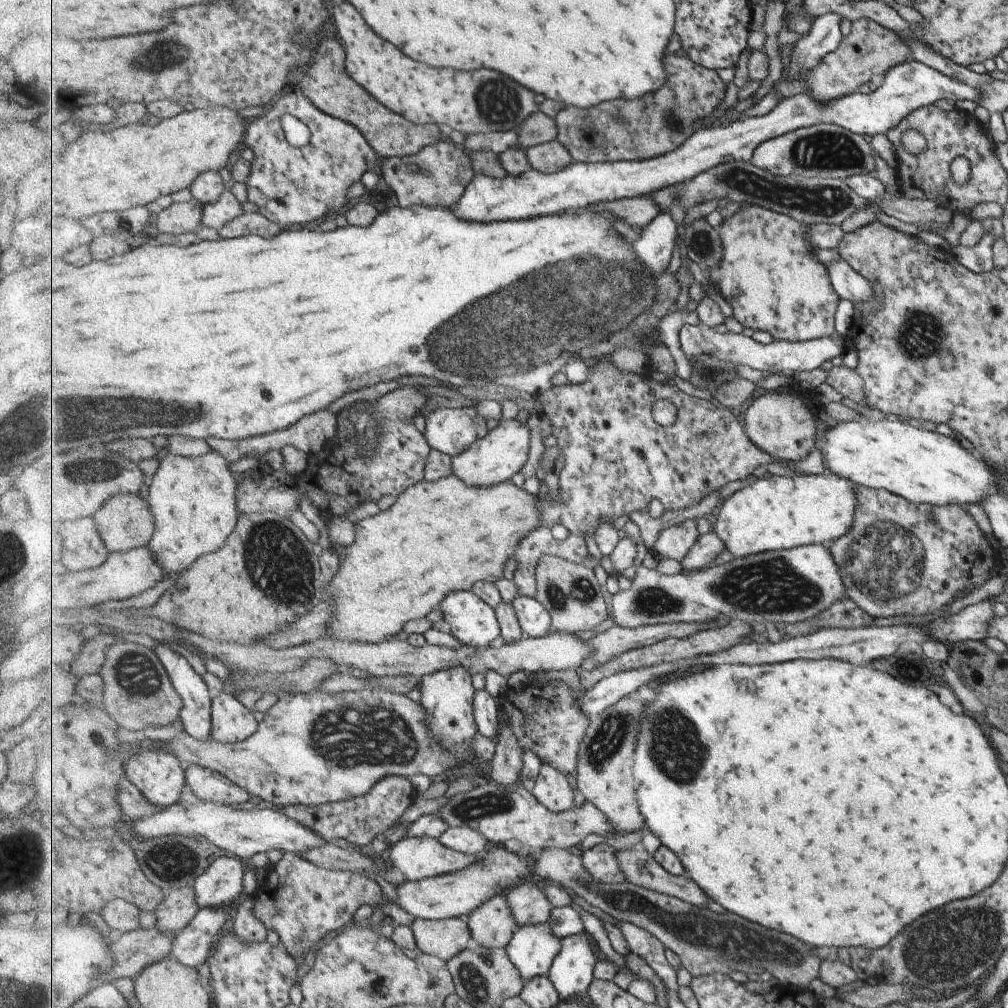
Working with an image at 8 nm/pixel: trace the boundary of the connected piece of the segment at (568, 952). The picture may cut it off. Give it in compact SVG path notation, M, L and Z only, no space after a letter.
M585 931L561 939L563 950L557 954L549 978L559 992L559 998L565 1002L588 992L595 980L593 970L600 959L591 946L591 940L598 946L591 934Z

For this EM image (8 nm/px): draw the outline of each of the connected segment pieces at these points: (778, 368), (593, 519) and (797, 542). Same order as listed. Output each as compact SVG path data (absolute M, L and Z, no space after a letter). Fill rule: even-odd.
M704 323L695 325L686 324L679 332L681 340L681 350L689 358L691 356L699 357L708 355L718 357L723 361L730 361L735 364L743 364L761 372L782 372L787 376L795 376L799 372L813 370L820 366L825 360L831 360L840 354L843 354L843 340L839 334L833 334L823 338L815 338L812 340L793 342L775 340L768 345L756 342L749 335L734 334L727 332L726 334L717 332Z
M602 360L599 364L590 364L588 365L587 379L584 383L581 384L572 384L568 383L564 386L555 386L551 390L547 390L545 394L539 395L539 404L543 406L542 414L546 416L551 421L552 434L556 437L556 442L558 449L562 453L566 463L560 472L558 478L558 499L559 500L549 500L549 498L544 494L542 490L542 499L541 502L537 502L539 510L543 510L541 514L541 526L537 528L537 532L533 534L527 534L521 542L519 542L519 548L515 550L514 559L518 562L517 570L513 575L512 582L517 586L518 595L527 595L533 598L536 598L538 592L537 579L536 579L536 570L540 560L546 555L559 555L560 557L565 557L566 559L571 560L571 562L582 563L587 556L587 536L595 537L595 532L599 528L599 524L603 520L617 520L621 516L630 516L635 512L635 510L645 510L653 498L657 498L667 510L683 510L683 508L689 508L693 504L699 504L703 498L707 498L709 494L713 494L715 490L723 488L725 484L731 484L731 482L737 482L737 480L745 481L752 477L751 474L759 468L759 465L772 465L779 464L779 466L785 466L793 472L800 472L795 465L785 464L781 460L776 460L773 456L769 456L767 452L763 452L757 444L749 438L746 430L743 430L743 426L739 424L739 413L732 411L729 407L722 405L719 401L715 401L713 397L711 398L697 398L697 394L687 394L683 392L681 388L676 388L672 382L657 382L653 378L649 377L648 371L651 368L648 367L648 370L639 375L639 374L625 374L621 372L612 361ZM661 399L669 399L669 402L673 402L677 406L677 410L680 411L680 420L677 421L677 424L673 426L661 426L661 422L655 420L655 404ZM557 524L563 526L568 530L568 535L564 540L557 540L553 536L553 526Z
M827 469L813 475L766 474L726 499L713 529L737 558L803 545L827 545L852 529L857 506L853 485Z

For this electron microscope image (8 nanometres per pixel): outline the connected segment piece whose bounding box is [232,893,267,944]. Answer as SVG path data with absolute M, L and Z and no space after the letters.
M255 893L247 895L235 913L232 930L243 942L266 942L267 927L253 912Z

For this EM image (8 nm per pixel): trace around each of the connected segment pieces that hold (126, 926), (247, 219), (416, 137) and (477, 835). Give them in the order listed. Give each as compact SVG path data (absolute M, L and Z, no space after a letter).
M113 899L100 913L113 934L120 935L140 928L141 910L128 899Z
M245 213L234 218L218 231L223 239L241 238L259 235L263 238L275 238L281 234L283 227L268 219L263 213Z
M333 38L323 41L316 48L314 60L304 71L298 84L303 88L303 94L317 108L345 122L355 124L378 154L385 158L416 155L423 152L427 146L445 140L444 132L441 131L442 126L409 122L409 119L403 118L396 111L379 104L359 82L351 78L345 62L347 54L344 44Z
M471 826L451 827L440 838L441 844L469 856L482 856L487 851L487 838Z

